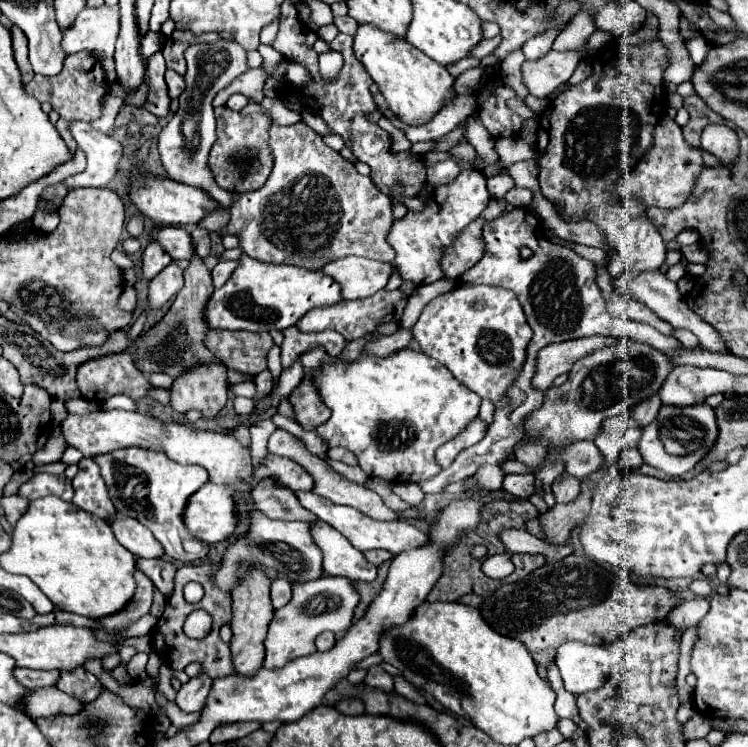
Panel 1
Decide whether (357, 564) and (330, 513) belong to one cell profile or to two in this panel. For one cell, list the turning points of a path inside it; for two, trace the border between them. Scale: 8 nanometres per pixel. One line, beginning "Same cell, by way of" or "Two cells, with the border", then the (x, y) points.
Two cells, with the border (319, 521), (332, 526), (342, 536), (348, 538), (352, 546), (355, 546), (364, 553)

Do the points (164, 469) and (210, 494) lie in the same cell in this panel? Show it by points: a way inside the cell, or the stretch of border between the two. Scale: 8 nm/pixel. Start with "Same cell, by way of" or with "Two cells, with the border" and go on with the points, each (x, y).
Two cells, with the border (196, 538), (188, 530), (186, 524), (184, 524), (184, 510), (190, 498), (209, 481)

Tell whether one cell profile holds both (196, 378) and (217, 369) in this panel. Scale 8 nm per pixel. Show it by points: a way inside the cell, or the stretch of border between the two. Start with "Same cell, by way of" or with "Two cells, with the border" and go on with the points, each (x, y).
Same cell, by way of (207, 376)

